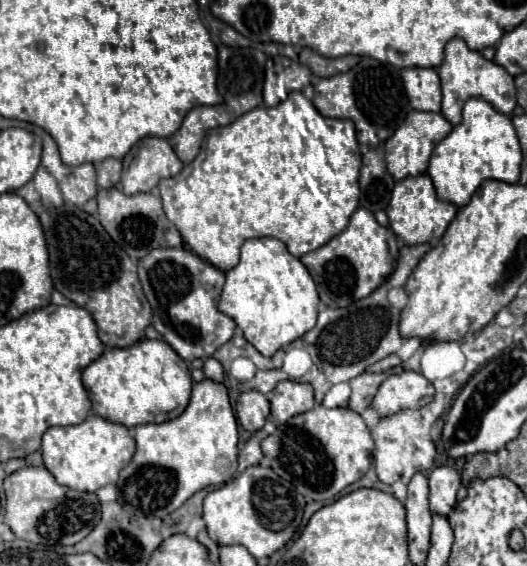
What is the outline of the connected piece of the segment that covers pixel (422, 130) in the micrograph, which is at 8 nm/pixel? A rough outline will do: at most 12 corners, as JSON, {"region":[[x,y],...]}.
{"region":[[412,110],[386,140],[388,172],[420,176],[452,124]]}

